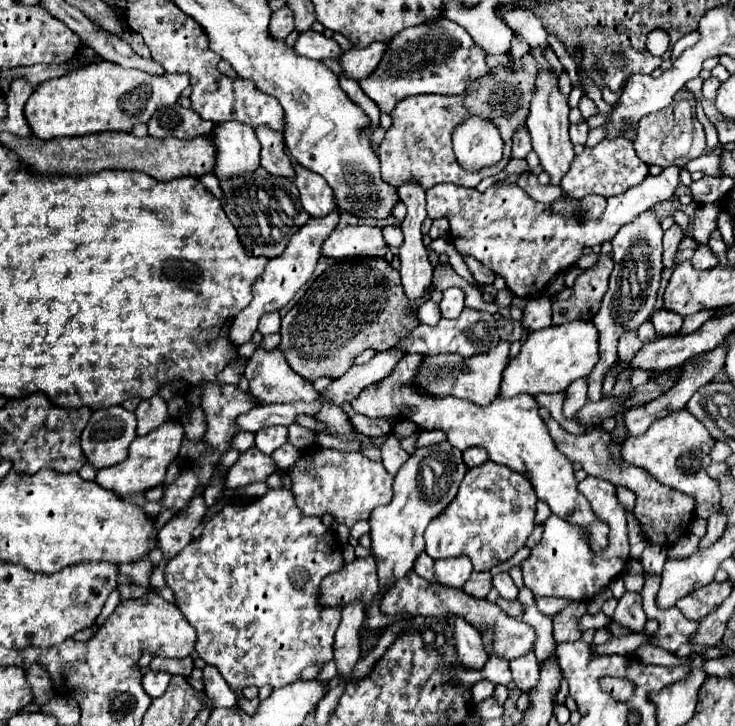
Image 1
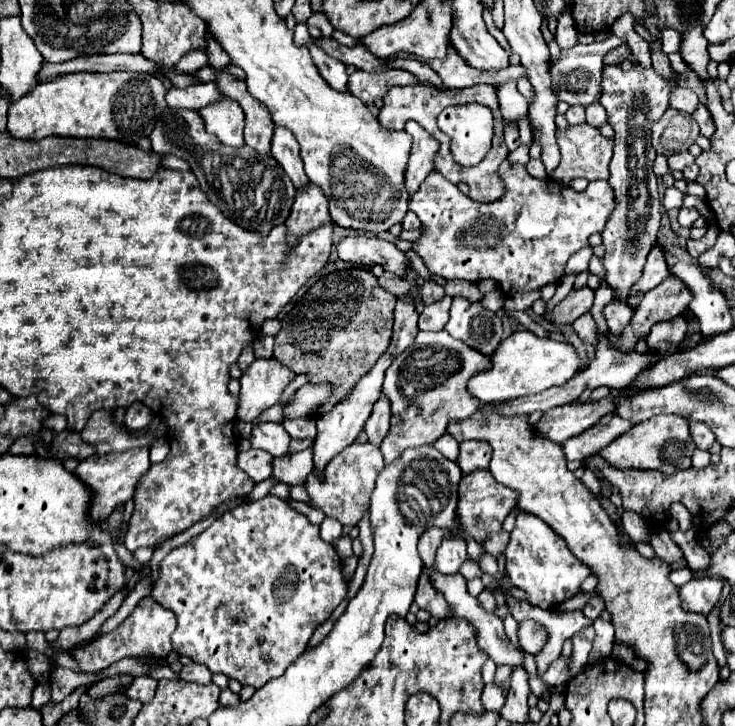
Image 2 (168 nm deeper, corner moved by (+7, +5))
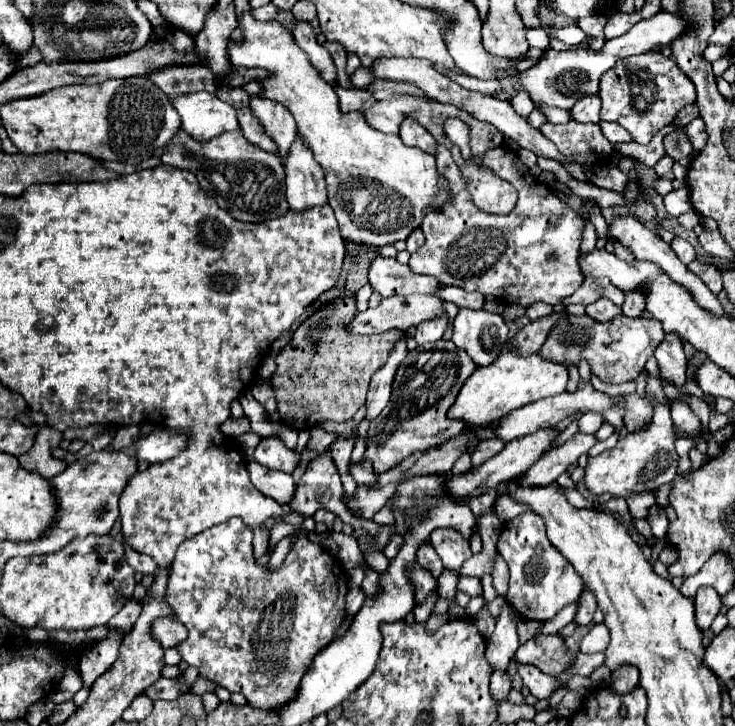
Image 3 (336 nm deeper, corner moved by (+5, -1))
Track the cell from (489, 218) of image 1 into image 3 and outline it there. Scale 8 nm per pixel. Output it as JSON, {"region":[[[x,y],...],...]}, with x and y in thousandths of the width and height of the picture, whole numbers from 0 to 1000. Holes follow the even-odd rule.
{"region":[[[592,201],[595,231],[611,248],[616,275],[600,292],[581,289],[576,300],[578,336],[559,350],[556,369],[565,377],[586,377],[605,394],[622,394],[635,402],[652,399],[660,408],[673,408],[682,416],[722,421],[725,416],[744,416],[750,421],[763,419],[790,391],[793,380],[785,364],[793,298],[766,281],[755,264],[731,251],[701,209],[687,204],[668,204],[652,218],[657,234],[671,234],[679,245],[703,259],[703,284],[690,298],[657,295],[644,278],[635,262],[635,248],[627,231],[619,226],[608,201]]]}

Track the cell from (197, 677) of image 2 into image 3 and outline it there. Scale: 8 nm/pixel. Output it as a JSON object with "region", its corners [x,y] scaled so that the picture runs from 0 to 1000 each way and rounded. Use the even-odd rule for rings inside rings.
{"region":[[[257,917],[249,928],[246,937],[227,937],[227,934],[216,934],[216,939],[211,939],[208,945],[203,945],[200,950],[195,950],[197,959],[203,959],[205,964],[238,964],[244,961],[249,953],[257,950],[257,945],[265,939],[265,934],[271,931],[271,926],[265,923],[265,917]]]}

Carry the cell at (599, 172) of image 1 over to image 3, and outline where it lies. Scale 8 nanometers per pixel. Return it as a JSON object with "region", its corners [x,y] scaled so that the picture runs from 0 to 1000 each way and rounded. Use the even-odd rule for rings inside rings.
{"region":[[[774,165],[771,171],[739,171],[736,185],[747,190],[763,212],[785,226],[826,226],[834,212],[834,198],[820,187],[815,171],[788,171]]]}

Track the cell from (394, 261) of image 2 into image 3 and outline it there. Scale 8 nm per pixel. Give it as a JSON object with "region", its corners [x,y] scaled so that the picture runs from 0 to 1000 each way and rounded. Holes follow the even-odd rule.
{"region":[[[510,355],[502,366],[502,391],[507,402],[516,402],[518,410],[540,405],[592,405],[600,391],[586,380],[562,377],[556,366],[543,364],[537,355]]]}

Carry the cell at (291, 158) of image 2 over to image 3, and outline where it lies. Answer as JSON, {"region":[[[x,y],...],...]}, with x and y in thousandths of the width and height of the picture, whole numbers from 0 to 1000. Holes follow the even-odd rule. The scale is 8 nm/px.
{"region":[[[339,132],[339,135],[344,157],[358,168],[361,182],[380,198],[380,218],[388,220],[393,201],[404,187],[396,154],[388,146],[380,146],[380,140],[369,140],[366,135],[352,135],[352,132]]]}

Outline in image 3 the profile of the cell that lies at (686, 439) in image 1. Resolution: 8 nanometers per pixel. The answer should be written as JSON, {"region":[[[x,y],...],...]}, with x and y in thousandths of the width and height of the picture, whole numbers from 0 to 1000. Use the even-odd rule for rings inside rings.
{"region":[[[886,518],[880,521],[880,543],[897,551],[897,559],[891,562],[891,576],[886,579],[886,587],[878,595],[869,598],[856,598],[853,603],[845,603],[834,617],[818,623],[810,631],[801,631],[799,645],[796,645],[796,672],[812,683],[818,680],[831,680],[834,686],[850,686],[856,680],[869,680],[880,678],[888,672],[897,672],[907,664],[916,664],[921,656],[921,623],[918,623],[918,592],[916,581],[910,573],[905,554],[905,540],[897,526],[897,521]]]}

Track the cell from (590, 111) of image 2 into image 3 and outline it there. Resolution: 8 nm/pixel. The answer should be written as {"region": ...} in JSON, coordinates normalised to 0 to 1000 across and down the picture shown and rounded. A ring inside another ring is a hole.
{"region":[[[815,168],[815,174],[818,174],[823,190],[826,190],[831,198],[839,198],[839,196],[859,196],[859,193],[861,193],[859,185],[856,185],[850,176],[839,174],[837,168]]]}

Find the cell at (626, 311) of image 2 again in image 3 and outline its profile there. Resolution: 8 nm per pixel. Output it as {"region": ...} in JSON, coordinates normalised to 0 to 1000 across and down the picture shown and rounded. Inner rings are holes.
{"region":[[[815,410],[812,416],[801,419],[796,430],[799,430],[799,435],[804,435],[804,438],[810,438],[810,441],[815,441],[815,444],[826,444],[826,441],[831,441],[837,433],[845,433],[845,424],[837,421],[837,419],[834,419],[831,413],[826,413],[826,410]]]}

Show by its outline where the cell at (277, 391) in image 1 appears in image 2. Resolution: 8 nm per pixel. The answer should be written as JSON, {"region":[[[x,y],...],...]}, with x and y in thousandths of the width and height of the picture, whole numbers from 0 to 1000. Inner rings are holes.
{"region":[[[347,493],[328,518],[322,576],[344,581],[358,565],[377,556],[385,537],[401,523],[393,507],[374,493]]]}

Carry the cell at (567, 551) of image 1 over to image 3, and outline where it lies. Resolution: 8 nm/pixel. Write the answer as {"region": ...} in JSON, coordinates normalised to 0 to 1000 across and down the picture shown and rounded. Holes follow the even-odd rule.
{"region":[[[728,705],[706,708],[703,713],[684,722],[676,760],[687,769],[695,785],[693,815],[687,826],[712,851],[741,857],[771,832],[780,832],[793,815],[793,799],[788,796],[788,791],[782,791],[782,782],[766,769],[766,763],[761,763],[755,752],[750,752],[741,736],[741,719]]]}

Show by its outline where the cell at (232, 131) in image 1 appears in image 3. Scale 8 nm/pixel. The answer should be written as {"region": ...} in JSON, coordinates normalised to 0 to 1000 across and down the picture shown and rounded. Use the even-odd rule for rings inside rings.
{"region":[[[244,129],[233,135],[233,143],[249,165],[249,179],[271,196],[282,196],[298,185],[325,179],[320,149],[298,138],[293,129]]]}

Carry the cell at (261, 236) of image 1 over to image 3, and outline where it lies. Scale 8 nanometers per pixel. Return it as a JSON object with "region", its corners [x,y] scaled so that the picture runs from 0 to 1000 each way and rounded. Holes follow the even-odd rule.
{"region":[[[244,179],[227,198],[219,223],[263,237],[273,259],[290,270],[295,281],[320,303],[361,306],[366,300],[380,300],[393,289],[388,275],[385,223],[374,212],[366,212],[352,201],[336,196],[328,179],[301,185],[284,196],[265,196],[260,187]]]}

